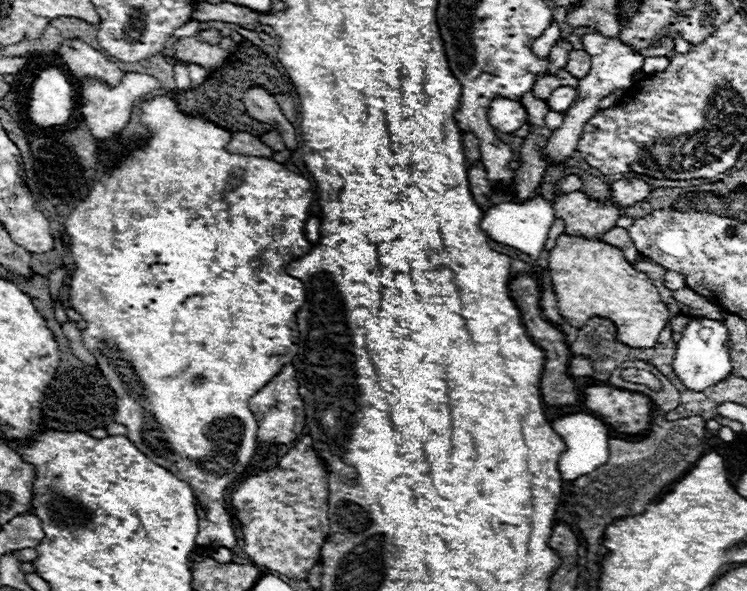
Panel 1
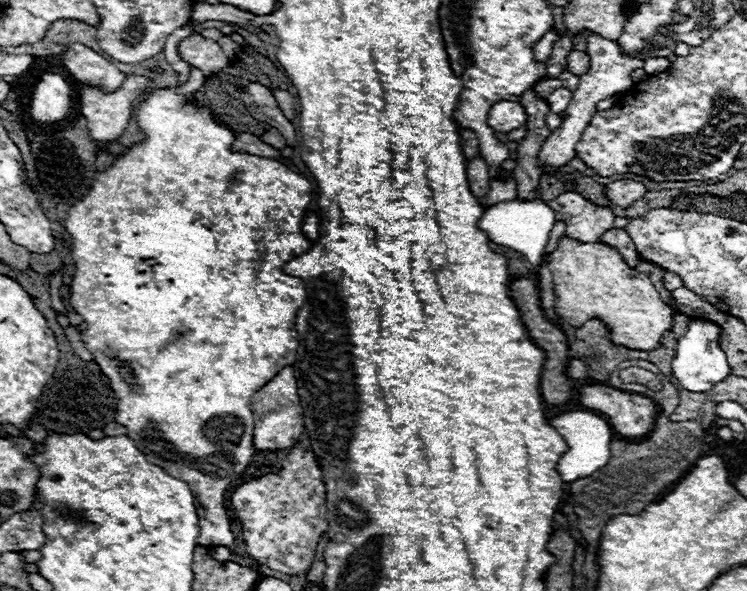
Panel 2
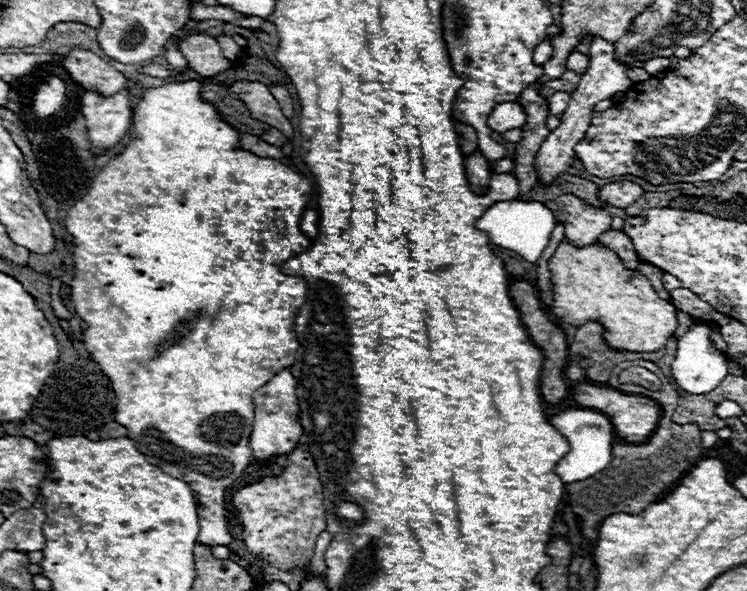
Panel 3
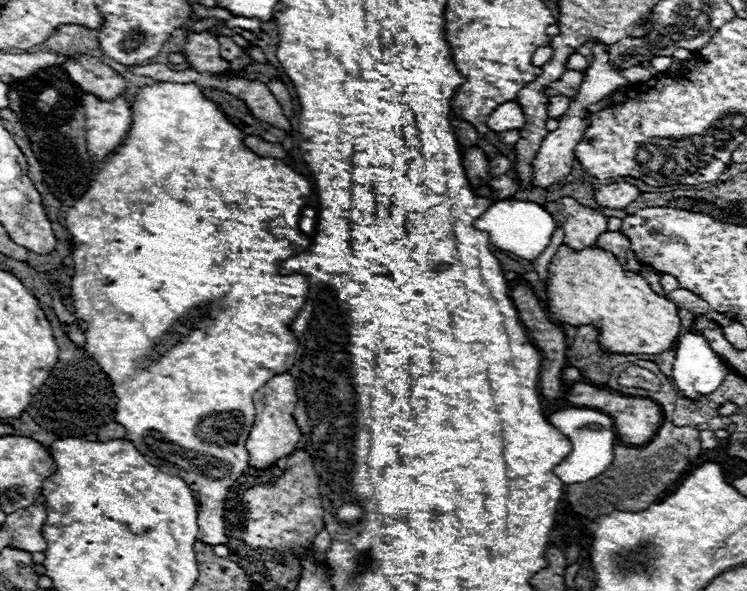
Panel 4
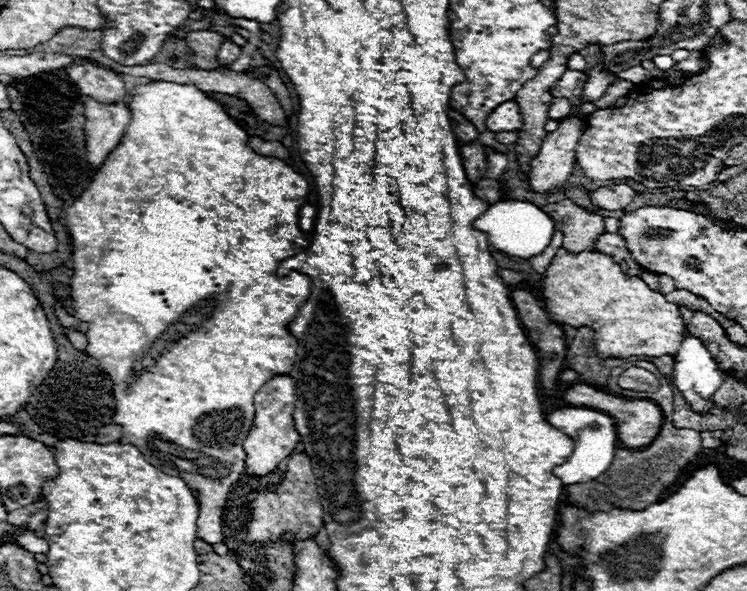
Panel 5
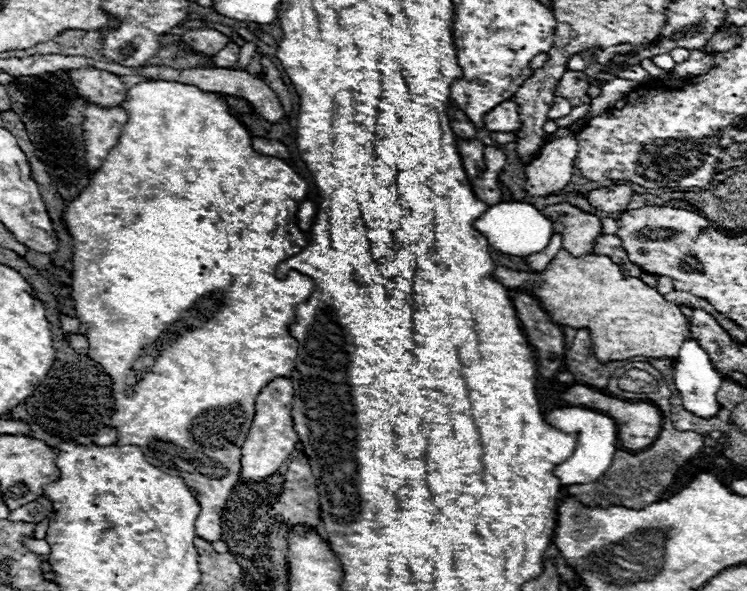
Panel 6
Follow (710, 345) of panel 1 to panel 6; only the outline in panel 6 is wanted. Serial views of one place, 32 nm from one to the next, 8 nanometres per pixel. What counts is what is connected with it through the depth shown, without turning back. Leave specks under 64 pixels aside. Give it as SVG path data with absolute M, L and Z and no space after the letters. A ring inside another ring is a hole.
M694 338L686 340L680 346L680 352L674 360L674 386L678 388L684 400L684 408L702 418L714 416L720 410L720 404L716 402L716 392L722 386L722 382L724 382L724 376L712 366L708 352L702 350Z

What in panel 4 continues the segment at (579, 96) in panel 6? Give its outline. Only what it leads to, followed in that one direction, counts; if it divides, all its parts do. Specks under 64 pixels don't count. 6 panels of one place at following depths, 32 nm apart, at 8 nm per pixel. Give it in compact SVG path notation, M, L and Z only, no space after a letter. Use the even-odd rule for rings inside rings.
M566 70L564 76L560 80L556 80L556 82L552 82L544 92L546 92L546 96L554 96L556 92L560 92L560 94L566 94L566 96L574 98L576 92L578 92L578 86L582 82L582 76L584 76L582 72Z

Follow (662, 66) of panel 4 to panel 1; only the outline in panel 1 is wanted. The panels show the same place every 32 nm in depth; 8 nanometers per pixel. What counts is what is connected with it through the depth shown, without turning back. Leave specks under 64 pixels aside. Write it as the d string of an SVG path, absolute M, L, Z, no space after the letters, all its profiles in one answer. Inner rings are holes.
M648 56L644 59L642 70L646 74L662 72L668 68L668 58L666 56Z

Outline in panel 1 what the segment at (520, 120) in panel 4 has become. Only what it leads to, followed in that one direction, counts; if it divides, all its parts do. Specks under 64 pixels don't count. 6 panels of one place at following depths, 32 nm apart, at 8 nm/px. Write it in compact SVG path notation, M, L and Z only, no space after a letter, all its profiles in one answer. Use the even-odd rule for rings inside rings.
M496 96L490 104L490 124L504 134L512 134L526 124L526 110L516 100Z

